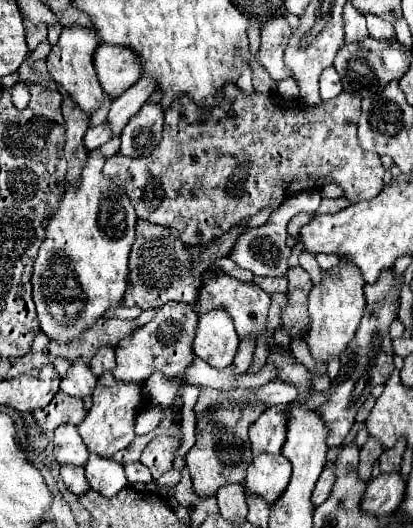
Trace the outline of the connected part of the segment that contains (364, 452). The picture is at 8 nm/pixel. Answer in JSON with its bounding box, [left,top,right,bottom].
[359,438,383,480]

